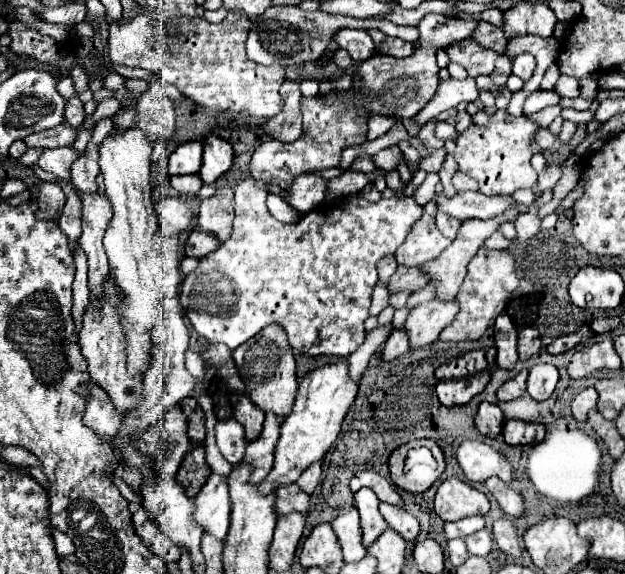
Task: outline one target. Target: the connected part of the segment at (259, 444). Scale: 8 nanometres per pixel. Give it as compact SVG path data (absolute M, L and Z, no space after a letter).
M268 412L262 434L254 442L248 442L244 460L252 462L252 466L254 466L250 482L262 482L268 476L268 472L272 470L274 448L280 438L280 424L282 424L282 420L274 412Z

